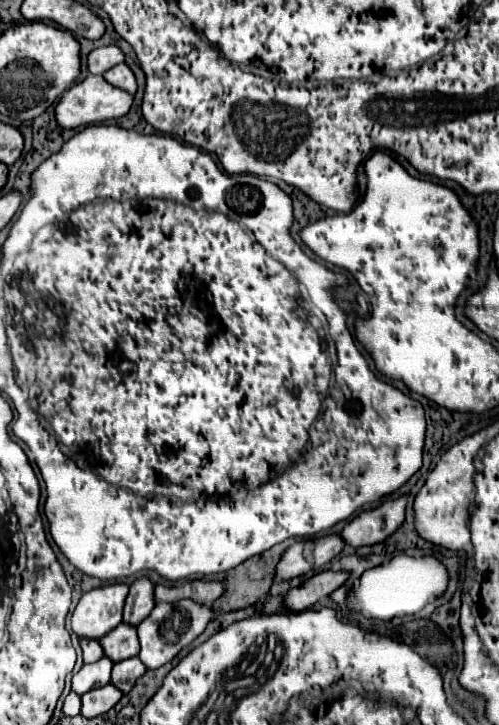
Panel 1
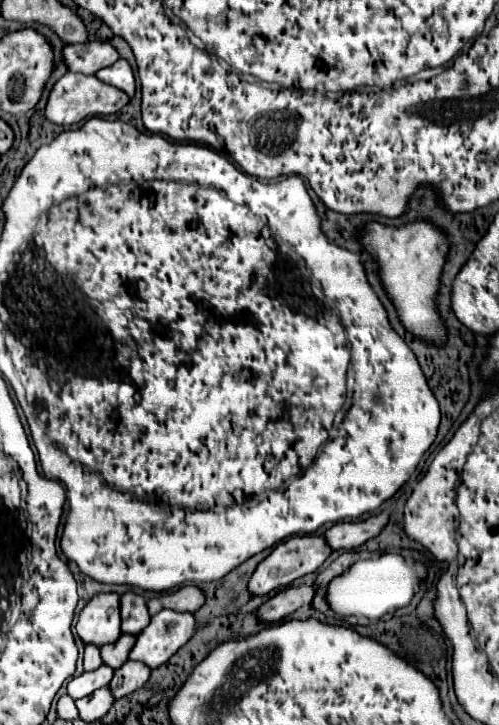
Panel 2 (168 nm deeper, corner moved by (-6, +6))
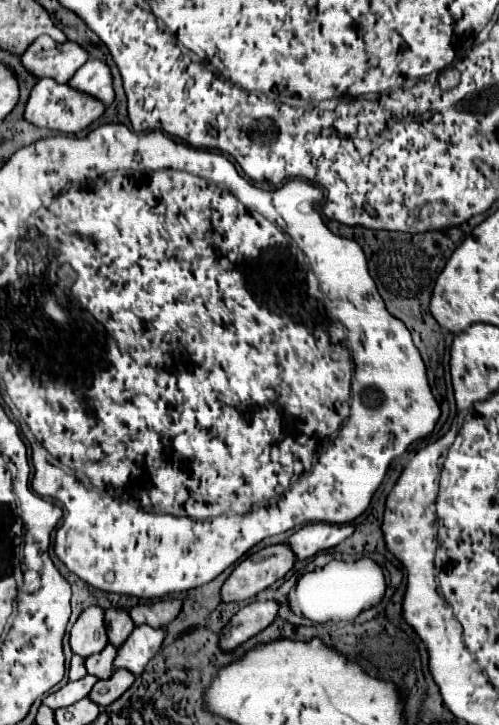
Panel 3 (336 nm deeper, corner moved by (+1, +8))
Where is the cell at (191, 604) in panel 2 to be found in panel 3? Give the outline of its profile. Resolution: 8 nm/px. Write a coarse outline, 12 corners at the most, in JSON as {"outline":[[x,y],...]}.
{"outline":[[178,598],[130,608],[134,624],[168,626],[182,610]]}

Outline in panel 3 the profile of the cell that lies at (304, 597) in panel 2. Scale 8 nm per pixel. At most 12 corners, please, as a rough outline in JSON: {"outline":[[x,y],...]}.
{"outline":[[276,600],[252,602],[238,610],[220,634],[232,650],[272,624]]}

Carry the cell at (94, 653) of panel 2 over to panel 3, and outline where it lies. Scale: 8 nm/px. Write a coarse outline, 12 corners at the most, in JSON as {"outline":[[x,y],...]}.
{"outline":[[74,654],[70,662],[70,680],[86,676],[84,658]]}

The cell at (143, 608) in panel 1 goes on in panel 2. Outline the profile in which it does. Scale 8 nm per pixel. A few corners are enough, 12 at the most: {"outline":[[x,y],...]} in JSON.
{"outline":[[121,596],[121,632],[137,636],[149,624],[145,600]]}

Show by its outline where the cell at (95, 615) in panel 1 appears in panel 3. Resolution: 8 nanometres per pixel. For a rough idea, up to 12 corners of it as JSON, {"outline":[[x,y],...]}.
{"outline":[[86,608],[70,630],[84,658],[108,644],[104,610]]}

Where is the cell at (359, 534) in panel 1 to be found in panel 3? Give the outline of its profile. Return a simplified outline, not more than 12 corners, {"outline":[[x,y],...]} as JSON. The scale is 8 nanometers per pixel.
{"outline":[[308,524],[292,534],[298,560],[330,550],[354,534],[354,526]]}

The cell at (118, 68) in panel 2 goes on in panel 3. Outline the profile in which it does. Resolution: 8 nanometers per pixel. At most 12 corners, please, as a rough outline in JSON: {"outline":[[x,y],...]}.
{"outline":[[88,60],[68,82],[76,90],[114,102],[106,62]]}

